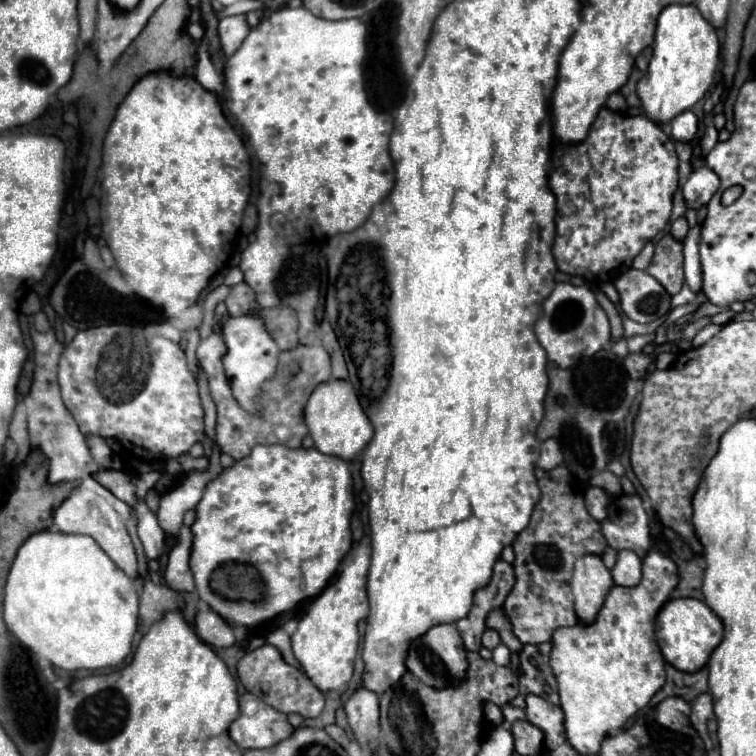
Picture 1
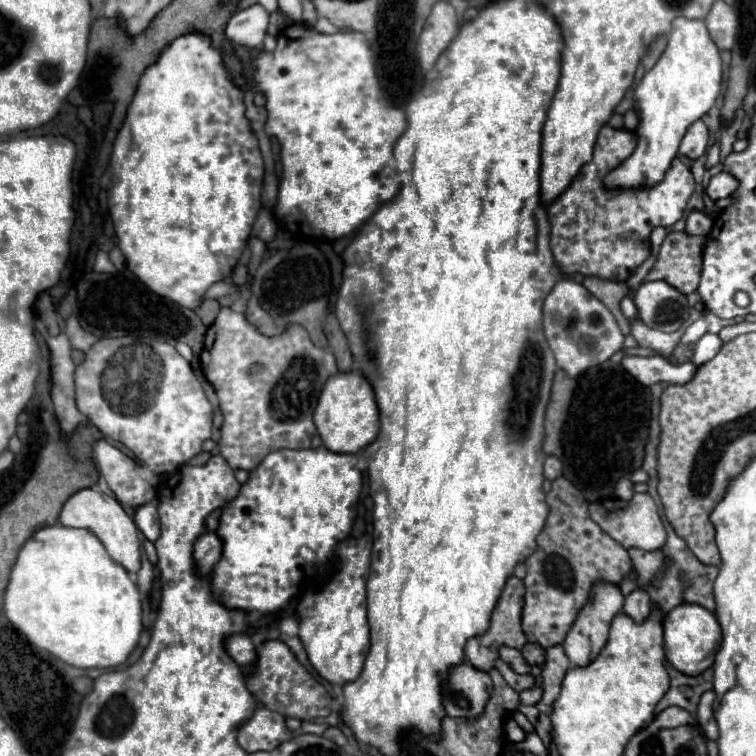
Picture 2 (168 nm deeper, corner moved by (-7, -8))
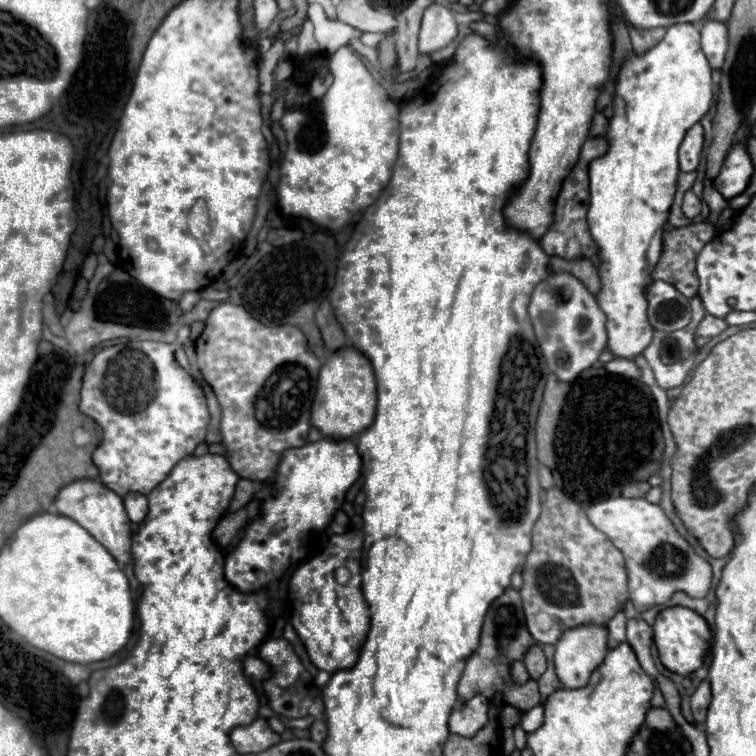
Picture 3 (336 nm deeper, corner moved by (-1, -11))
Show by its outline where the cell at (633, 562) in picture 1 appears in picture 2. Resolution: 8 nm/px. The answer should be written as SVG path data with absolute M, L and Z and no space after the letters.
M638 587L634 589L628 597L626 597L626 603L624 603L624 609L622 609L626 615L630 615L634 621L644 621L650 613L650 597L646 593L646 589Z

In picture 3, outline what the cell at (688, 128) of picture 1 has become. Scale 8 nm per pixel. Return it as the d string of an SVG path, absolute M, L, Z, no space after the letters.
M694 124L680 146L680 168L682 172L694 172L700 162L702 154L702 144L704 144L704 130L700 124Z

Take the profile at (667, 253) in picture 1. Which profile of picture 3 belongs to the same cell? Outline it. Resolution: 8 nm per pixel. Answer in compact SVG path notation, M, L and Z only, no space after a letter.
M698 222L698 224L692 224L692 226L674 228L674 230L664 232L664 252L662 252L662 258L660 258L658 266L652 272L654 280L670 282L686 298L692 298L698 292L696 256L698 256L700 248L704 248L704 244L708 244L708 240L712 240L712 238L716 238L716 228L710 222L708 224L706 222Z

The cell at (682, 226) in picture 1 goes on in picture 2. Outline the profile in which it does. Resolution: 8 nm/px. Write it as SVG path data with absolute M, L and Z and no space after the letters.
M692 211L686 217L686 233L706 237L710 233L710 229L712 229L712 219L708 215L704 215L702 211Z

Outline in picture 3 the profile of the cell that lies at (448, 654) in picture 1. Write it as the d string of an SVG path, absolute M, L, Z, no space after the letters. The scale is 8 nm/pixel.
M474 696L470 702L464 704L464 712L460 708L452 712L450 732L464 738L472 738L480 728L486 726L488 710L490 710L490 700L486 696Z

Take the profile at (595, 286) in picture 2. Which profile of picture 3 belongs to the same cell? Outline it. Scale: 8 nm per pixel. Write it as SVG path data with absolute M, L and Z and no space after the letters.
M560 256L550 258L550 266L554 272L572 272L578 280L586 284L586 288L596 294L600 290L600 278L596 266L588 258L574 258L574 260L564 260Z

